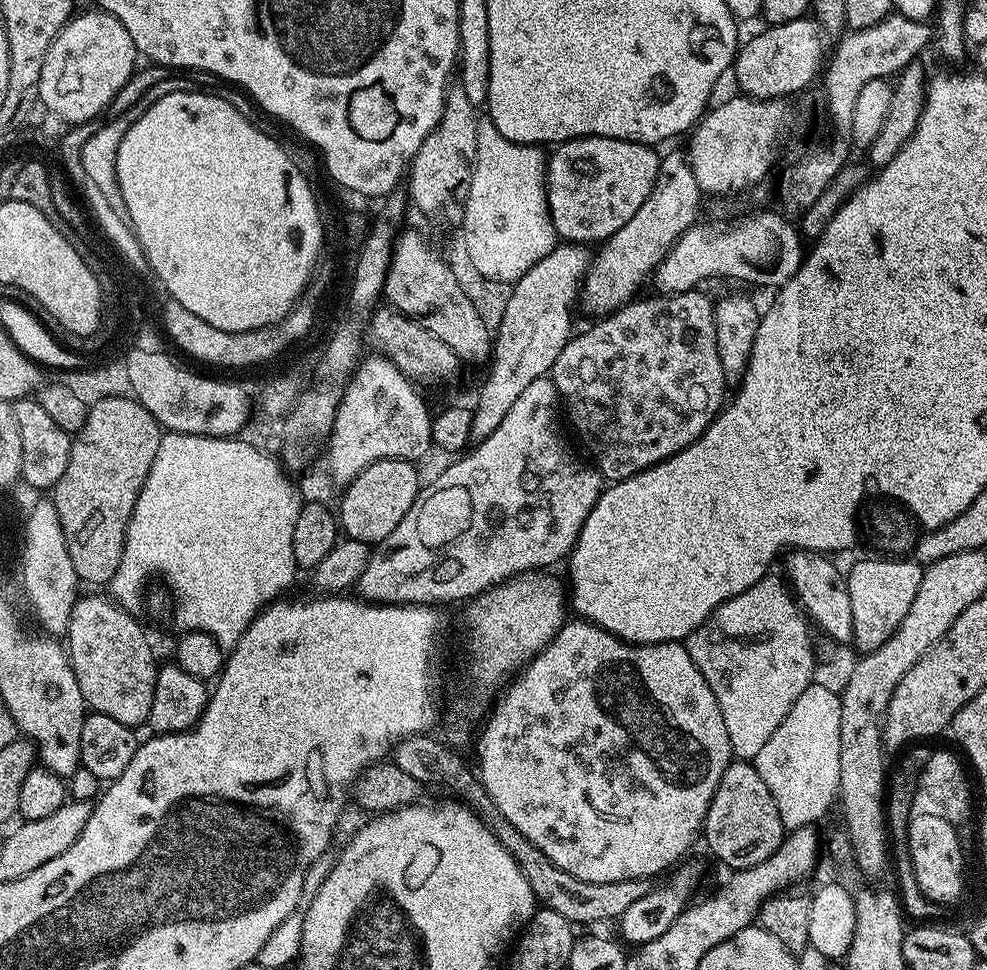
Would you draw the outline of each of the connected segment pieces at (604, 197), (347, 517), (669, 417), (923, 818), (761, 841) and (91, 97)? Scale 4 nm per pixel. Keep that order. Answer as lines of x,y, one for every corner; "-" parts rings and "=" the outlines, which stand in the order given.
582,136
578,140
565,140
564,143
559,145
553,152
556,153
554,153
553,156
549,155
546,160
548,213
552,219
552,225
554,226
557,237
559,237
561,241
579,242
585,246
592,246
592,243
595,245
597,242
609,240
615,232
622,230
622,226
626,226
626,222
630,222
630,218
634,218
635,212
638,211
638,206
642,206
642,202
646,202
646,198
658,178
661,161
661,157
659,155
656,156
657,149
655,147
647,144
639,144
638,142
630,142
629,140
606,138
605,136
=
375,460
366,466
343,489
344,497
338,507
338,524
343,535
369,546
381,544
394,531
394,526
406,518
406,510
414,506
414,498
420,493
422,479
416,468
410,460
=
700,290
691,292
674,292
671,294
652,294
649,300
633,299
617,308
615,312
597,319
593,328
588,328
585,332
577,331
569,340
568,344
558,354
554,362
550,378
556,387
557,397
568,407
568,416
572,419
572,424
576,427
576,432
580,435
582,443
588,447
588,452
593,456
594,467
605,481
615,482
625,480
674,454
681,452
686,446
693,444
698,437
712,424
712,419
720,412
726,403
726,385
722,374
722,361
718,358
718,342
716,341
716,331
714,330
714,318
712,310
713,301
707,300
700,293
=
915,814
908,822
908,849
914,878
929,898
941,906
960,896
964,888
964,862
966,856
959,848
956,825
938,818
938,814
=
733,759
726,766
706,810
702,840
728,870
739,870
766,862
766,858
778,850
785,835
782,818
778,818
778,806
774,806
774,798
770,798
770,790
766,790
766,782
762,782
755,763
=
91,11
73,15
54,38
46,62
42,62
38,98
48,112
62,118
68,126
96,120
138,68
134,38
126,34
126,26
108,12

